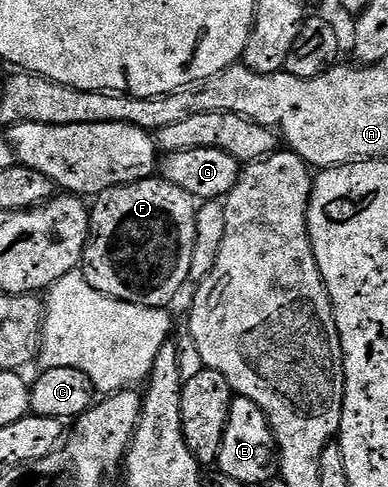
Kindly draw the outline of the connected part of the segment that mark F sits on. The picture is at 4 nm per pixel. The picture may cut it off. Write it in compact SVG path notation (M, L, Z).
M153 177L151 179L139 179L126 185L118 185L114 189L106 189L106 193L95 196L94 202L90 207L88 217L88 240L84 246L84 258L82 260L82 274L84 280L94 288L98 293L109 295L110 298L117 301L126 301L134 305L146 305L147 307L167 308L168 302L175 297L180 291L183 283L189 282L188 274L190 273L190 253L194 251L194 237L196 236L196 208L198 201L186 189L178 189L170 181L163 177Z

